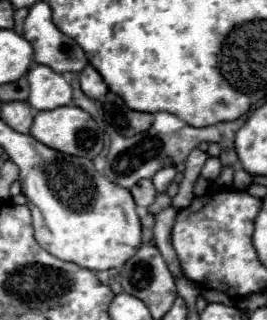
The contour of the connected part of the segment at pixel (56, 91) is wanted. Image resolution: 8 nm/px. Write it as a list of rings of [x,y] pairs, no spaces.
[[[35,63],[27,73],[31,85],[29,105],[37,111],[47,111],[73,103],[73,75],[71,72],[55,73],[51,67]]]

